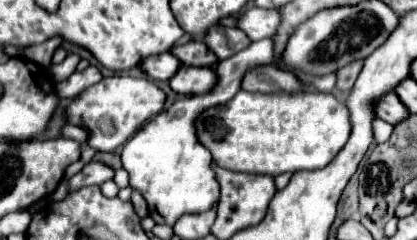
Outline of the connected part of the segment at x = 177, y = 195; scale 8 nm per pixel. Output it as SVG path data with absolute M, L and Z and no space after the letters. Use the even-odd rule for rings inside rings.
M272 38L266 40L258 40L252 42L246 50L238 52L236 56L222 60L216 68L216 84L212 90L204 92L204 94L196 94L196 96L188 96L188 98L180 98L176 100L168 110L160 112L156 118L152 118L146 126L142 126L126 144L122 150L122 166L124 170L130 174L130 186L136 188L148 202L148 212L154 218L156 224L174 224L182 214L194 214L194 212L204 212L206 208L210 208L210 204L214 204L214 200L218 200L218 182L214 180L214 170L210 168L210 152L198 142L196 136L196 118L218 104L228 102L238 90L240 90L240 80L246 74L246 70L258 66L258 64L276 64L274 60L274 46L272 46Z

